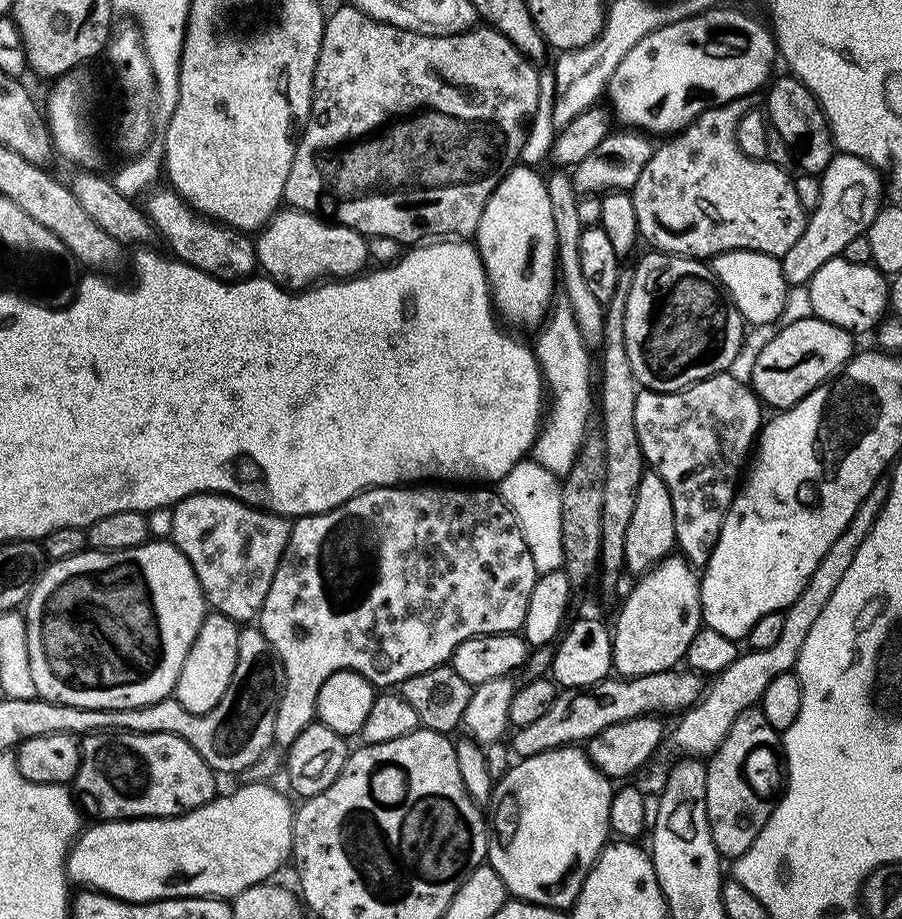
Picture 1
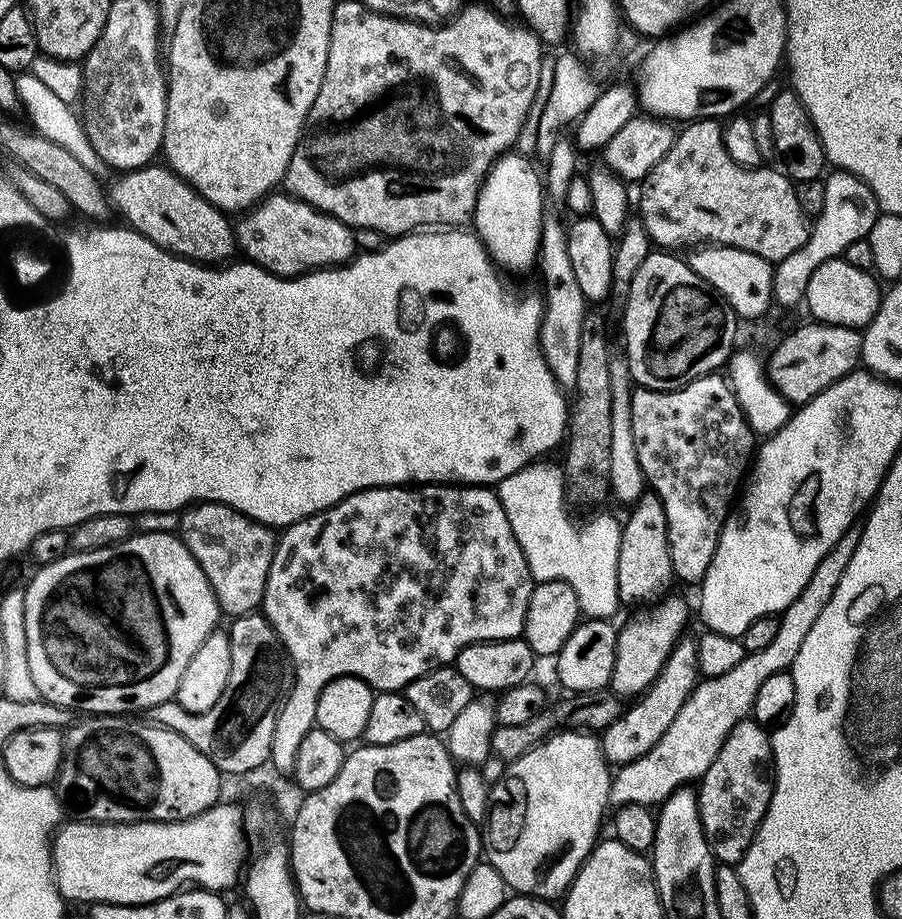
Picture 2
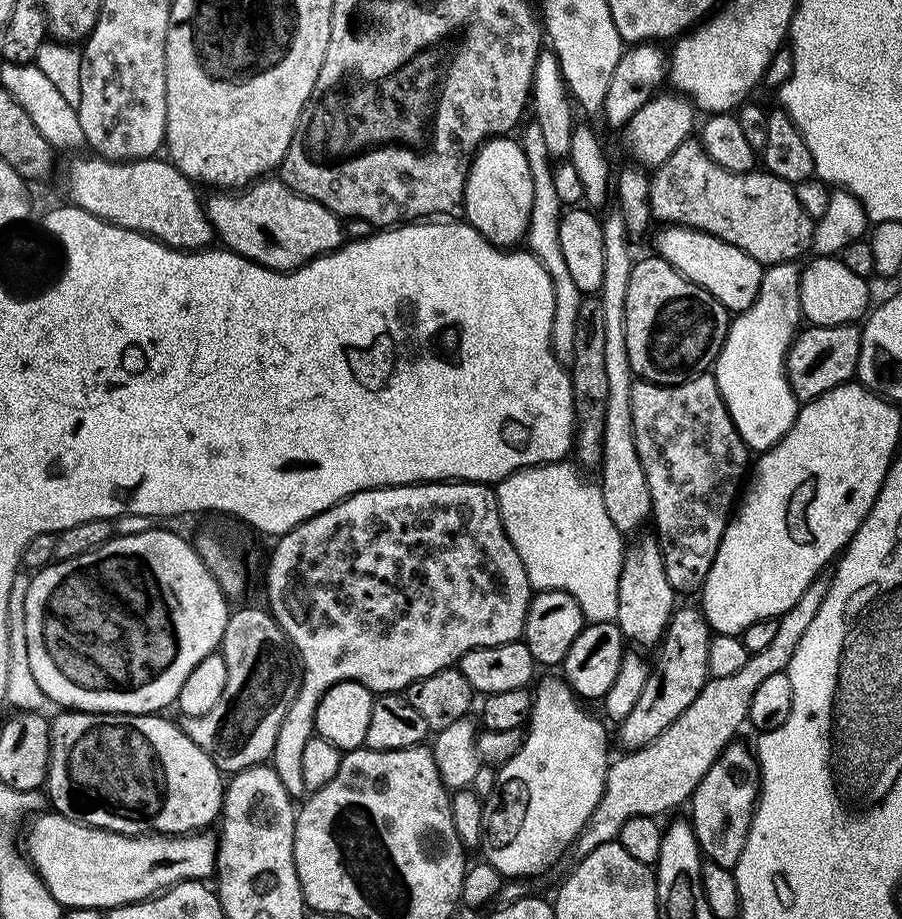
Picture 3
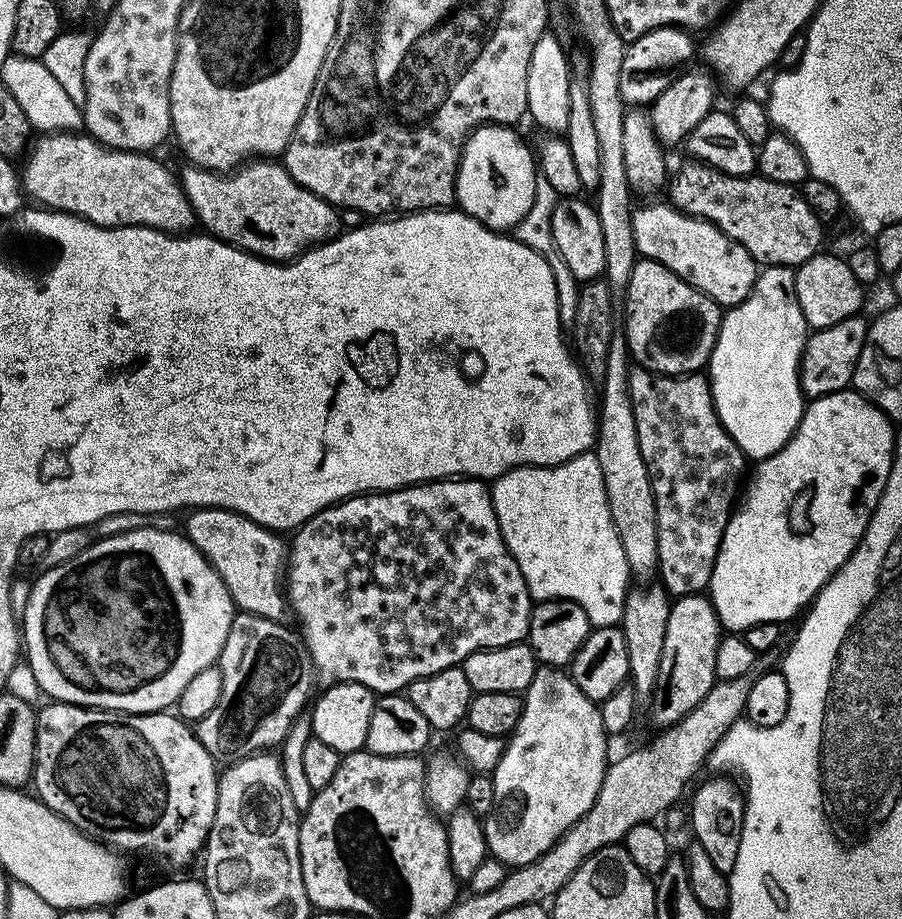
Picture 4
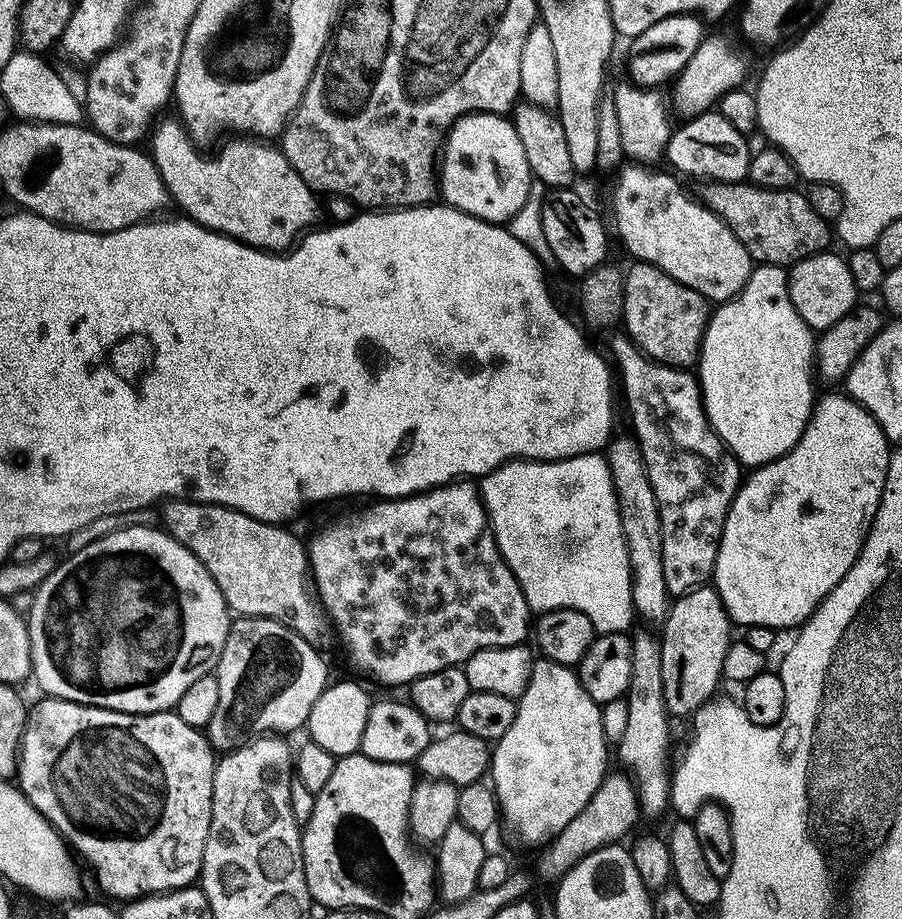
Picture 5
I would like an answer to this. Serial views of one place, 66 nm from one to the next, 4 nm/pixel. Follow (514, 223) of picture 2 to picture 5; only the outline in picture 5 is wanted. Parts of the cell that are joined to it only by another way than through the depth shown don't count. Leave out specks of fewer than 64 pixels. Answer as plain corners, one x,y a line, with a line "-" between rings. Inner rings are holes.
470,112
444,138
442,155
438,160
438,192
449,208
457,208
459,212
470,214
487,224
507,225
526,203
533,179
526,153
522,151
522,141
518,139
511,119
492,112

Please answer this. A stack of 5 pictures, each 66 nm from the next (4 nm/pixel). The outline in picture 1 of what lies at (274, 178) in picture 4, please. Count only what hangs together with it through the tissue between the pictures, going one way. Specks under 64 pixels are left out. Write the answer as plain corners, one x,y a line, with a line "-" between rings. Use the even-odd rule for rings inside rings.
285,207
255,237
256,262
267,279
289,290
311,288
321,282
359,276
369,267
369,241
344,224
327,224
319,215

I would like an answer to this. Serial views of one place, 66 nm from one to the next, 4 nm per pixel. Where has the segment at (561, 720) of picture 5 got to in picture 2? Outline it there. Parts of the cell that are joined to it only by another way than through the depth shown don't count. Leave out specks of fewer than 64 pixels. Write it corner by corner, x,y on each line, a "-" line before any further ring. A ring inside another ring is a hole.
557,730
505,767
502,778
491,785
488,794
488,818
482,832
482,848
487,863
502,874
513,893
537,896
539,900
549,902
563,897
598,843
600,823
603,820
605,823
610,808
608,795
612,777
610,765
600,749
600,740
587,730

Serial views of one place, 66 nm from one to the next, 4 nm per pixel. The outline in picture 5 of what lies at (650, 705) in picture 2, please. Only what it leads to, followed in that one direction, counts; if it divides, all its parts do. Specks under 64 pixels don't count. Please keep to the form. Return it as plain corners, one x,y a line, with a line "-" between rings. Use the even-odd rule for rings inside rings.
701,586
671,601
660,640
662,682
669,717
691,717
717,695
716,687
722,684
724,674
722,662
734,639
732,628
734,621
724,609
715,587

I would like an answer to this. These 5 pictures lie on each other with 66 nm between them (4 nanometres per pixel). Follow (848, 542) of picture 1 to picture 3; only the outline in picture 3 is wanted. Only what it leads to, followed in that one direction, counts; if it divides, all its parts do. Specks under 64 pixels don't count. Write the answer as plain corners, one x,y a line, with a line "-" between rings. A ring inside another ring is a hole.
827,575
817,576
814,582
810,582
810,586
806,586
802,598
798,598
798,602
794,602
794,606
790,606
790,610
786,610
778,618
778,635
763,650
751,653
746,666
739,668
735,674
729,674
727,678
708,679
702,686
698,698
694,698
694,702
690,702
690,706
686,706
686,710
682,710
682,714
678,714
678,718
674,718
674,722
670,722
670,726
666,726
666,730
662,730
662,734
658,734
654,742
633,752
625,751
620,754
624,756
618,757
617,760
615,757
609,763
602,798
598,798
598,806
594,806
594,814
590,814
586,826
582,826
582,830
576,836
574,852
577,852
577,857
589,856
591,852
598,850
598,846
613,843
619,837
622,822
630,818
639,816
660,818
663,817
663,812
668,812
679,804
687,805
691,801
694,790
698,782
702,782
706,770
710,770
710,766
723,754
724,749
737,739
736,731
742,726
745,727
754,690
758,690
758,686
765,678
770,678
770,674
785,671
788,663
794,658
794,650
798,650
798,642
802,642
802,634
806,634
810,622
814,622
818,609
822,607
829,583

